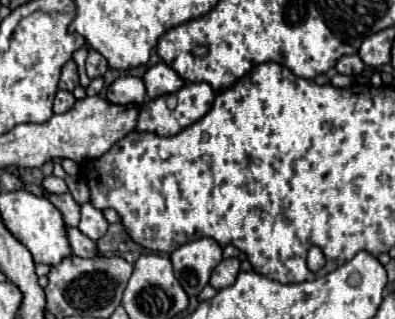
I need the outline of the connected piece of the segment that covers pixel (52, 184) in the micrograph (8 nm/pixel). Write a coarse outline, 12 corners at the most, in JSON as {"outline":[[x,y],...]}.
{"outline":[[45,178],[43,188],[51,194],[69,192],[65,180]]}

